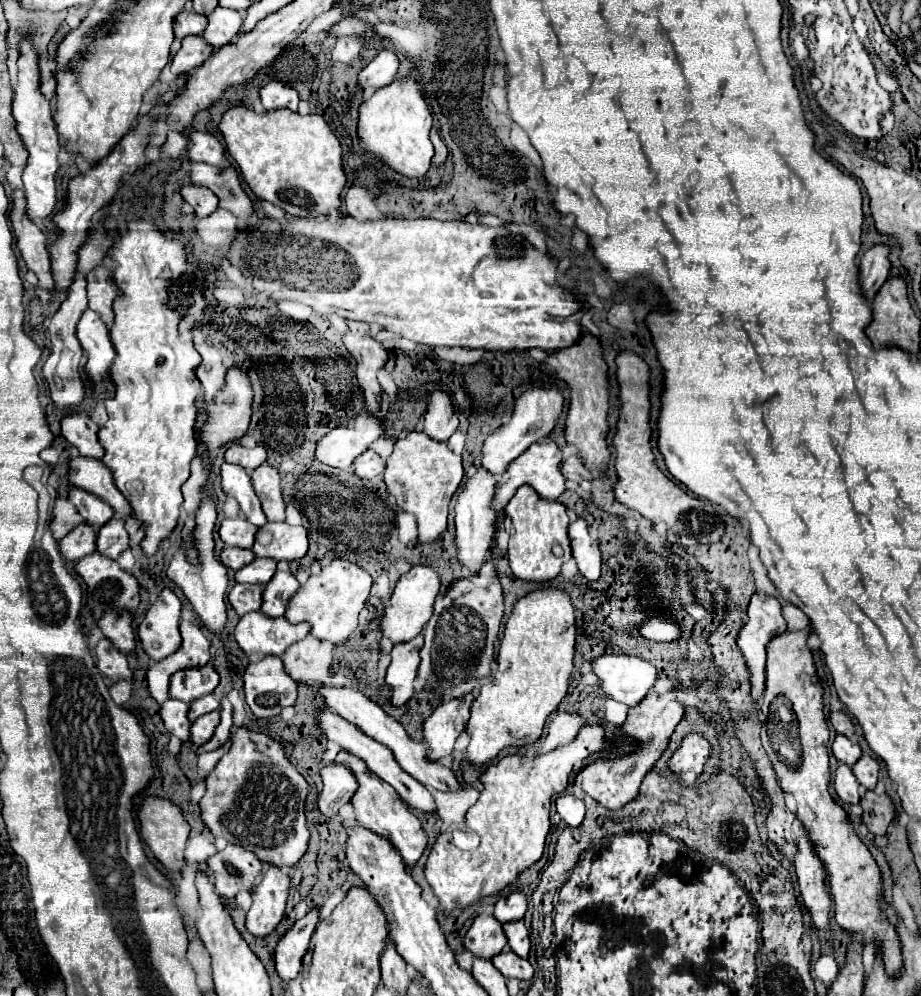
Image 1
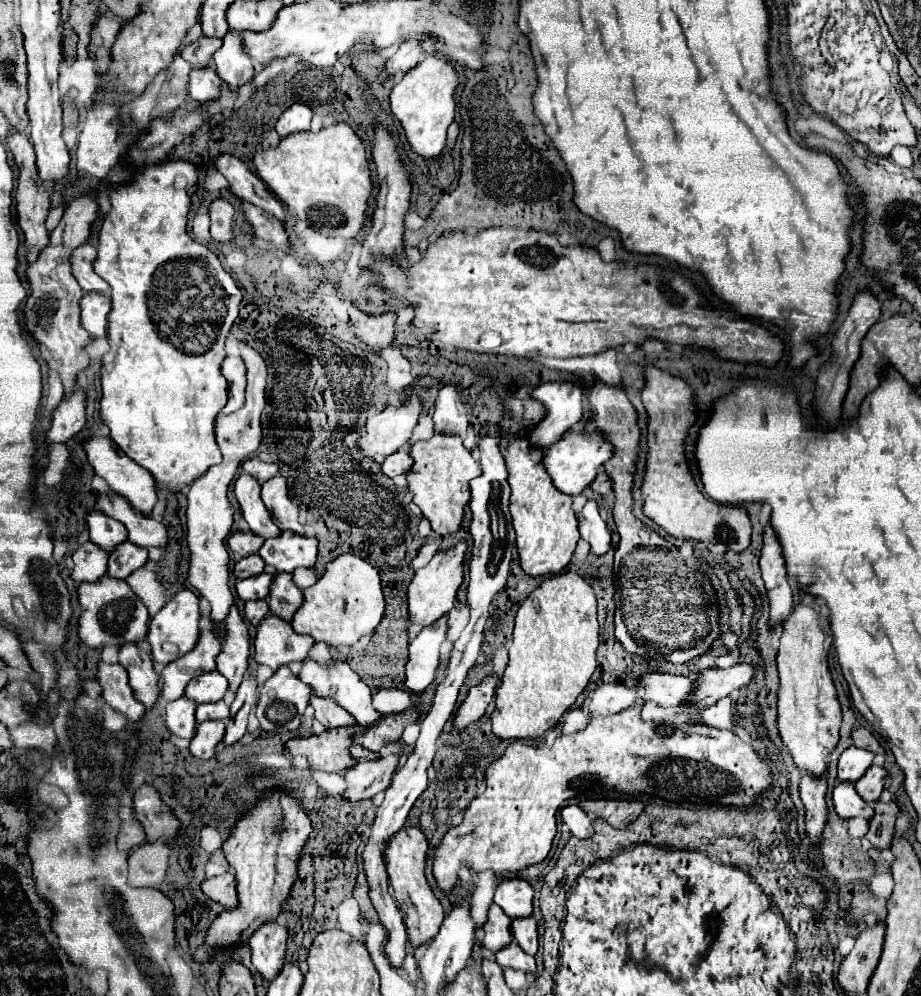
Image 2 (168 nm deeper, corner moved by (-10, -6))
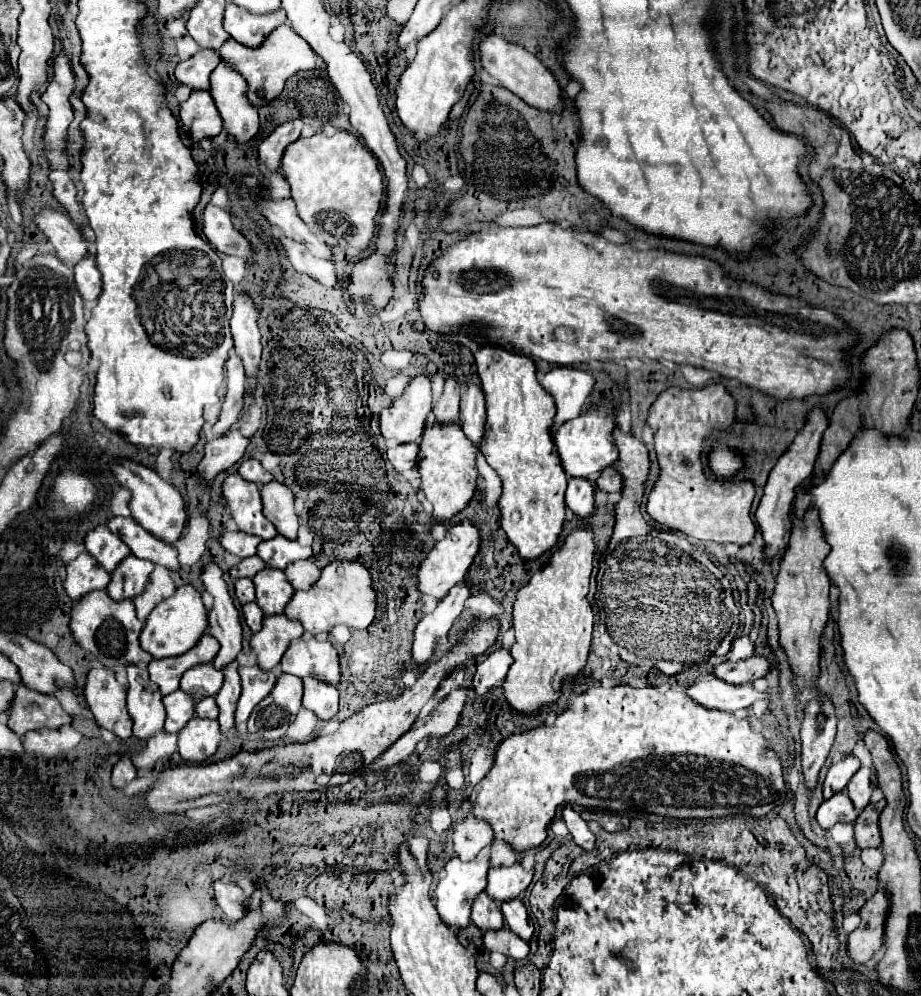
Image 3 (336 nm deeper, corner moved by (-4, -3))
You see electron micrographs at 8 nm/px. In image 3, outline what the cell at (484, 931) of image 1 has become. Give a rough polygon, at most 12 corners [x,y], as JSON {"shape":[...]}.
{"shape":[[481,893],[471,919],[481,931],[505,927],[499,903]]}

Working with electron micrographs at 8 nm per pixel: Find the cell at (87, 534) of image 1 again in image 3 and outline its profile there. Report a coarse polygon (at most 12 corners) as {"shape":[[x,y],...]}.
{"shape":[[87,551],[67,563],[73,601],[105,589],[109,573]]}

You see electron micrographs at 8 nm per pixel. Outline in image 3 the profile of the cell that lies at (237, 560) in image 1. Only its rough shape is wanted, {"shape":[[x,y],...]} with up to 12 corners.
{"shape":[[257,555],[229,569],[233,579],[255,577],[265,567]]}

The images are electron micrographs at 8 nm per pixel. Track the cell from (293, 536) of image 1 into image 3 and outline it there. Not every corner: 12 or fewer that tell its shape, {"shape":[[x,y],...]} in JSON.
{"shape":[[283,535],[263,541],[257,555],[275,569],[309,559],[311,547]]}

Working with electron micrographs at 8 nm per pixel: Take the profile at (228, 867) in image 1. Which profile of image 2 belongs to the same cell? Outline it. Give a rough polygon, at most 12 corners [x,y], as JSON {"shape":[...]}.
{"shape":[[235,874],[205,880],[201,890],[225,908],[239,904]]}

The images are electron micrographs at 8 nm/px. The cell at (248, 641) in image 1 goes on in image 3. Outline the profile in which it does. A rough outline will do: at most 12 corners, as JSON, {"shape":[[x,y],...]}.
{"shape":[[263,617],[249,641],[263,671],[281,663],[289,643],[303,637],[299,621]]}

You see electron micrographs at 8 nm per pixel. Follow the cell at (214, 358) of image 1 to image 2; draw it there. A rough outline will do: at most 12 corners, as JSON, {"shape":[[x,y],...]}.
{"shape":[[241,358],[223,360],[223,376],[229,382],[225,414],[245,404],[245,364]]}

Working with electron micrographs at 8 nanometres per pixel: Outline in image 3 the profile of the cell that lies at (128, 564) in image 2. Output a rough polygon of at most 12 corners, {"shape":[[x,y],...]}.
{"shape":[[129,555],[111,575],[109,597],[119,601],[145,589],[153,563]]}

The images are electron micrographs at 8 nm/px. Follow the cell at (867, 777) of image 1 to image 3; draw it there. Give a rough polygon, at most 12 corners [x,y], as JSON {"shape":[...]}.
{"shape":[[861,767],[849,781],[849,797],[861,811],[875,789],[875,773]]}

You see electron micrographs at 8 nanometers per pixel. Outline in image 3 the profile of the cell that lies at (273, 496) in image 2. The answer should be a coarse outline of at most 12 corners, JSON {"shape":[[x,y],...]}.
{"shape":[[279,481],[261,487],[263,515],[297,539],[293,493]]}

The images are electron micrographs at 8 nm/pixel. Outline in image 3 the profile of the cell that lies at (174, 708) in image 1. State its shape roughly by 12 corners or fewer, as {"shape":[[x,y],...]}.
{"shape":[[181,689],[165,695],[165,731],[179,733],[195,713]]}

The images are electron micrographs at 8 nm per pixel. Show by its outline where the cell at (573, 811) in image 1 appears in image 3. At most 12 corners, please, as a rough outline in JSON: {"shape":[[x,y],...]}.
{"shape":[[563,809],[573,841],[585,851],[595,847],[595,835],[575,809]]}

